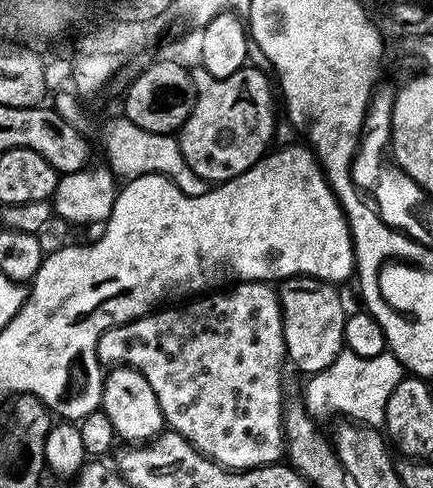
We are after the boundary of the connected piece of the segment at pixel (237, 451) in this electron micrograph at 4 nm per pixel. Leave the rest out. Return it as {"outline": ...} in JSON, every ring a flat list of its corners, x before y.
{"outline":[[240,281,224,288,222,291,211,291,198,299,176,304,174,307,160,307,144,317,133,319,121,327,106,329,99,340,99,360,104,366,114,367,128,365,130,369,141,371,161,403,164,422,174,432,179,433,197,451,205,454,210,461,215,461,227,469,256,469,262,465,273,465,282,462,285,457,285,404,283,405,283,365,287,361,287,348,283,334,283,308,274,284,266,281]]}

